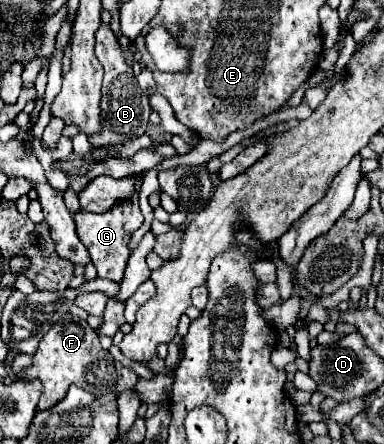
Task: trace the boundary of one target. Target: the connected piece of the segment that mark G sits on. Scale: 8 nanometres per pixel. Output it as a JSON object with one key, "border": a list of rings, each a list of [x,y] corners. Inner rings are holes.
{"border":[[[137,193],[133,195],[133,199],[115,205],[111,211],[103,215],[73,215],[73,219],[77,225],[77,235],[81,243],[87,247],[91,261],[97,267],[97,275],[119,283],[123,279],[123,271],[129,259],[129,249],[127,249],[129,235],[143,225],[143,213],[137,203]]]}

